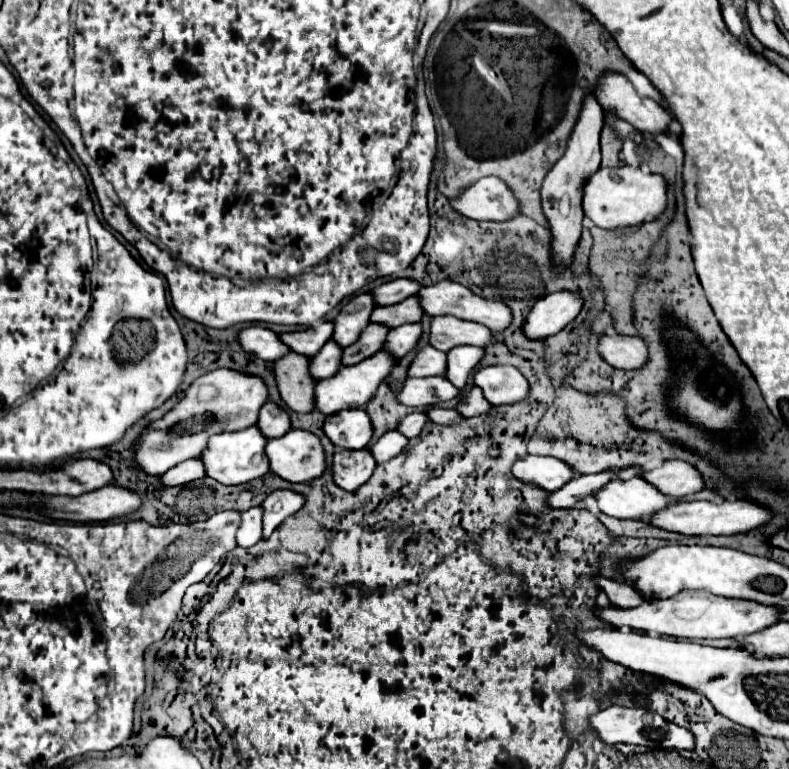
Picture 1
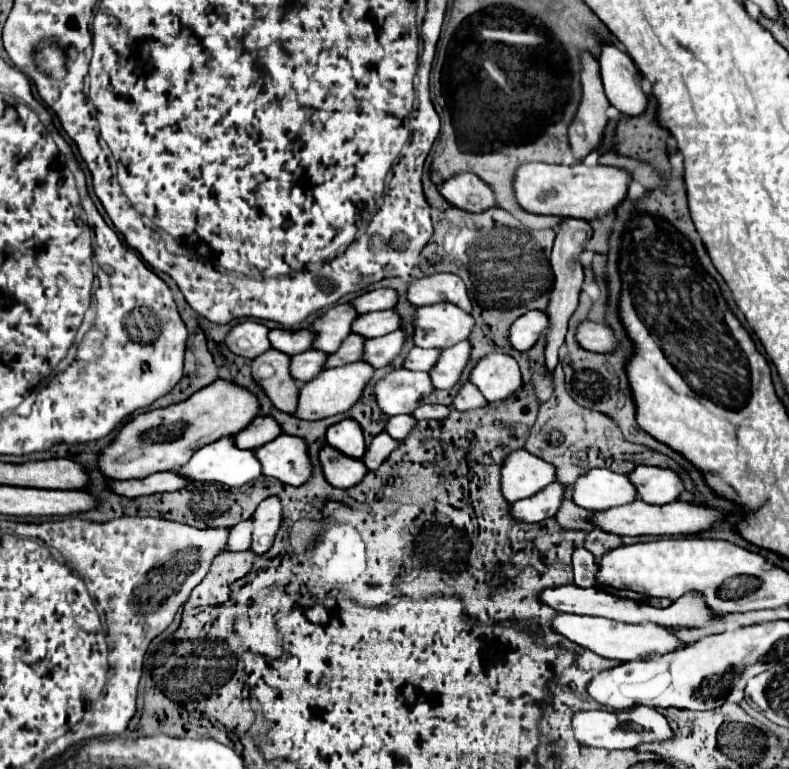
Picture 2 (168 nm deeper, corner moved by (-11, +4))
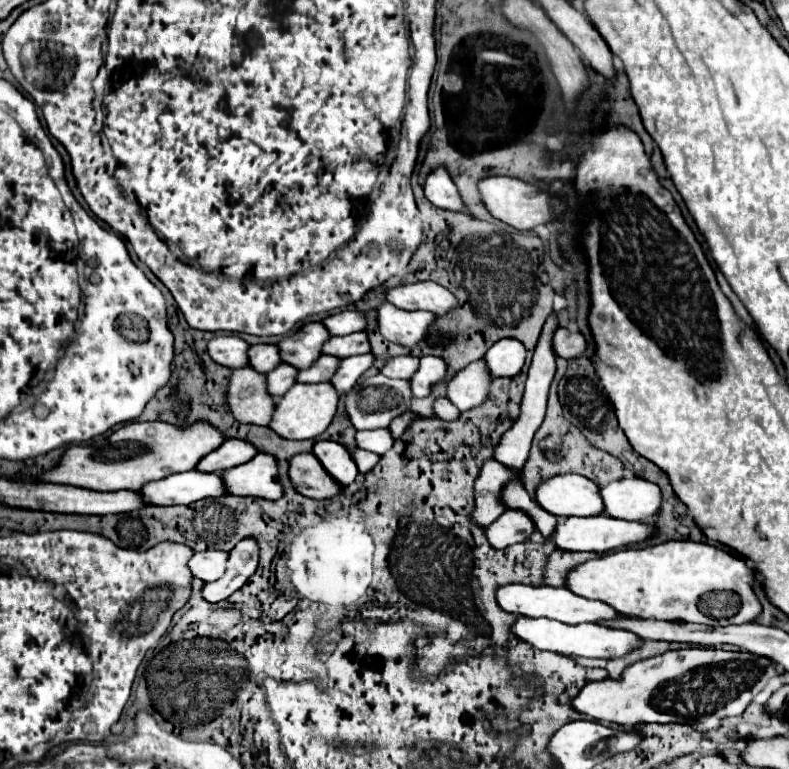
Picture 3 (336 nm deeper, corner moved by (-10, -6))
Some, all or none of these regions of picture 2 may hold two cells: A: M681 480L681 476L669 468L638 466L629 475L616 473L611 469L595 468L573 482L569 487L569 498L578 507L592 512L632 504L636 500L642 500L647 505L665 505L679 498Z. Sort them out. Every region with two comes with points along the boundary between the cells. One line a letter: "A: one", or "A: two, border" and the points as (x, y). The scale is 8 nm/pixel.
A: two, border (627, 475), (635, 488), (637, 499)

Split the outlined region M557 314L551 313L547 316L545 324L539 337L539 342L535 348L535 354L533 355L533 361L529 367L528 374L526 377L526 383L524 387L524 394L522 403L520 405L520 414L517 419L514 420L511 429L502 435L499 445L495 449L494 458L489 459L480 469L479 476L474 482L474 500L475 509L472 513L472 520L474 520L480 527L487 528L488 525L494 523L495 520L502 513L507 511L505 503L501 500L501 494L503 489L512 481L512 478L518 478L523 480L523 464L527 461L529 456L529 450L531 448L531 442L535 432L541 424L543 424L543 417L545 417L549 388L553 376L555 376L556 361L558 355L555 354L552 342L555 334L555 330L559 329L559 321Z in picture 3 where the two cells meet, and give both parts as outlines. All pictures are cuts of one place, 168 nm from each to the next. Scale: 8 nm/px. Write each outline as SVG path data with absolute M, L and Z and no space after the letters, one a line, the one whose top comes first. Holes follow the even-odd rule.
M554 312L547 316L547 320L543 324L539 342L536 345L535 354L533 355L533 361L526 377L523 399L520 405L520 414L514 420L511 429L502 435L500 443L495 449L494 459L496 459L496 462L501 462L503 466L511 467L515 471L522 472L523 464L525 464L529 456L533 436L541 424L543 424L543 417L546 414L547 396L549 395L551 381L553 381L553 376L555 376L556 372L555 359L558 359L558 355L555 354L552 345L555 330L559 329L559 321L557 320L558 316Z
M489 459L480 469L474 482L475 509L472 513L474 520L480 527L487 528L494 523L502 513L507 511L505 503L501 500L503 489L512 481L512 478L523 480L523 474L503 466L496 459Z

